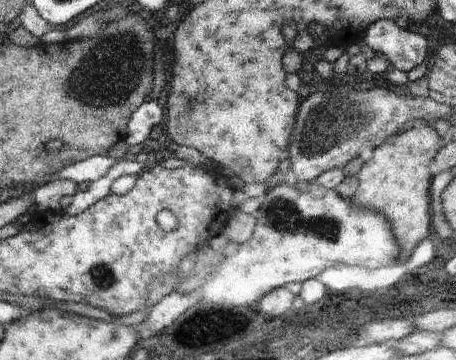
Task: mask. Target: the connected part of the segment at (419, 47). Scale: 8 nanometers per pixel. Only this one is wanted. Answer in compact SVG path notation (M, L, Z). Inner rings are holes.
M382 20L369 27L364 41L390 62L393 69L409 72L421 65L428 55L427 39L411 27L403 29L395 21Z

